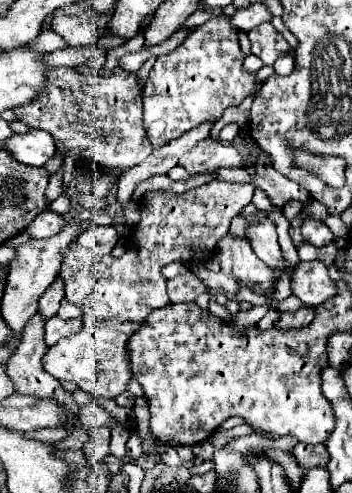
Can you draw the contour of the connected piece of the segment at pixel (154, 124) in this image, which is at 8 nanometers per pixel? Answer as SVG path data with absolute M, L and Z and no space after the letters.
M226 16L196 26L174 52L160 56L142 90L142 122L152 146L160 148L206 120L218 120L228 106L238 106L254 88L254 76L242 70L242 62L236 26Z

